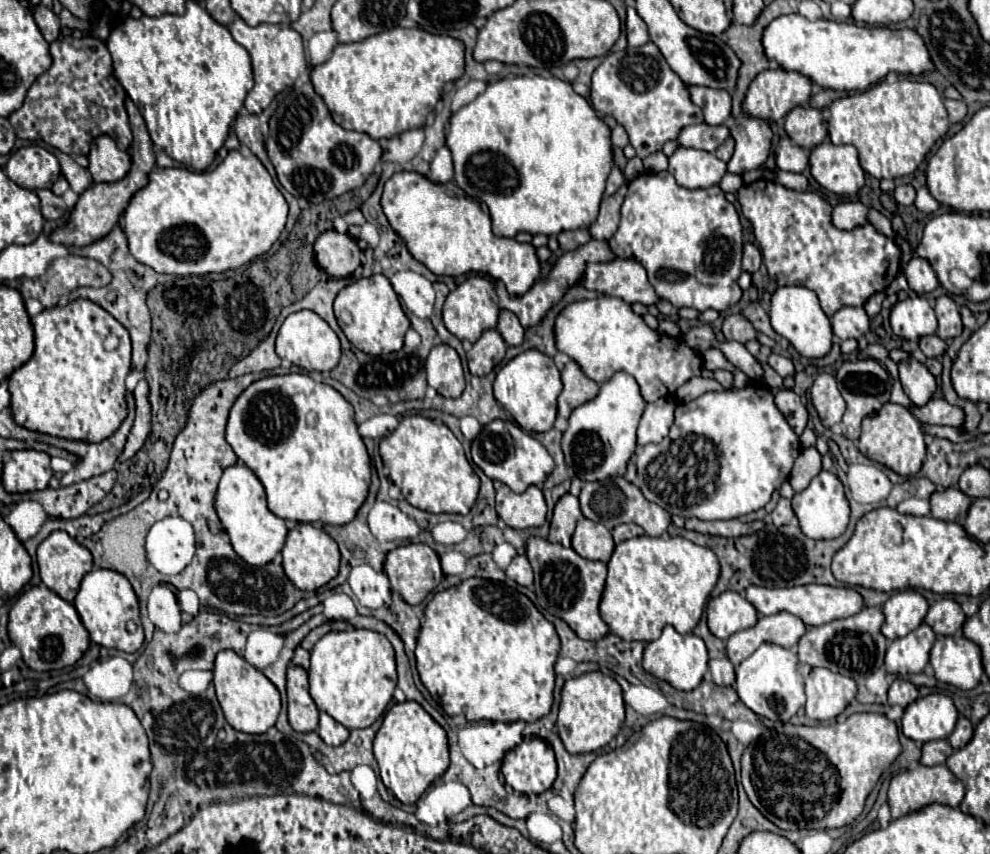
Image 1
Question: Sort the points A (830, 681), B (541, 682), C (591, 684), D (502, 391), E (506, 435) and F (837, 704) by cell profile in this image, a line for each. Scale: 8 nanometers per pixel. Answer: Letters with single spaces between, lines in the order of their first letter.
A F
B
C
D
E

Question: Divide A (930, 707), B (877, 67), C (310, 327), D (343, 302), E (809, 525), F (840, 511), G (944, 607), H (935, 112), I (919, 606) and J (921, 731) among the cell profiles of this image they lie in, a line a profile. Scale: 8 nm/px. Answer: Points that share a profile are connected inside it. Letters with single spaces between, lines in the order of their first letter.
A J
B
C
D
E F
G
H
I

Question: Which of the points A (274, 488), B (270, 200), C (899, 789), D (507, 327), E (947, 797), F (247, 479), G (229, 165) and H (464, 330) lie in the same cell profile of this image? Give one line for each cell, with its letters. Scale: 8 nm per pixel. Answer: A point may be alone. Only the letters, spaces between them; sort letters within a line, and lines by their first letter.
A
B G
C E
D
F
H

